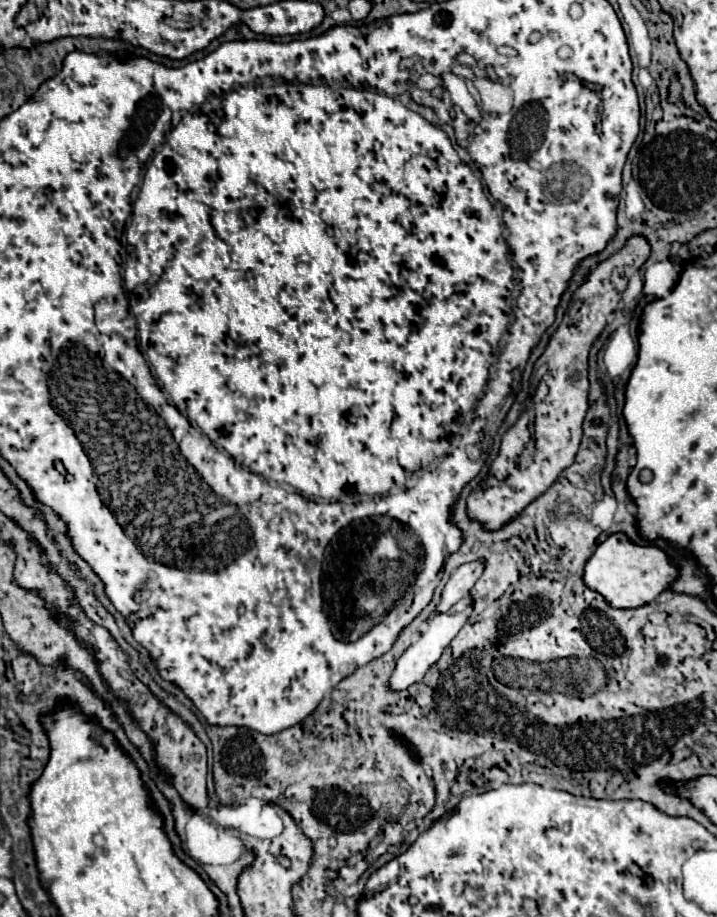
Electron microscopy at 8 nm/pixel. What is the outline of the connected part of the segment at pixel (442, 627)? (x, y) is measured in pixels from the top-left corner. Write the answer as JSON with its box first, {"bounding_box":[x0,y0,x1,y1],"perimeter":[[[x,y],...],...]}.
{"bounding_box":[390,595,474,689],"perimeter":[[[468,595],[468,597],[462,597],[454,607],[450,607],[450,611],[438,613],[438,615],[430,621],[430,627],[418,637],[418,641],[412,643],[412,645],[406,649],[406,653],[398,659],[396,669],[394,669],[392,677],[390,677],[390,687],[394,687],[394,689],[406,689],[406,687],[410,687],[412,683],[422,681],[424,675],[426,675],[426,671],[440,659],[442,651],[450,645],[450,641],[458,635],[458,631],[462,629],[462,625],[468,621],[472,609],[474,609],[474,601],[472,601],[472,597]]]}

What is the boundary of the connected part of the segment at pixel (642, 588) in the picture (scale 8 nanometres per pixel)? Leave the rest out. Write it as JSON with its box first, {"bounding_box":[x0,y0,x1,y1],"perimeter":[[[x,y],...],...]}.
{"bounding_box":[584,533,680,609],"perimeter":[[[614,533],[600,543],[584,569],[584,583],[604,595],[612,607],[630,609],[652,603],[680,577],[680,567],[656,545],[636,545],[626,535]]]}

